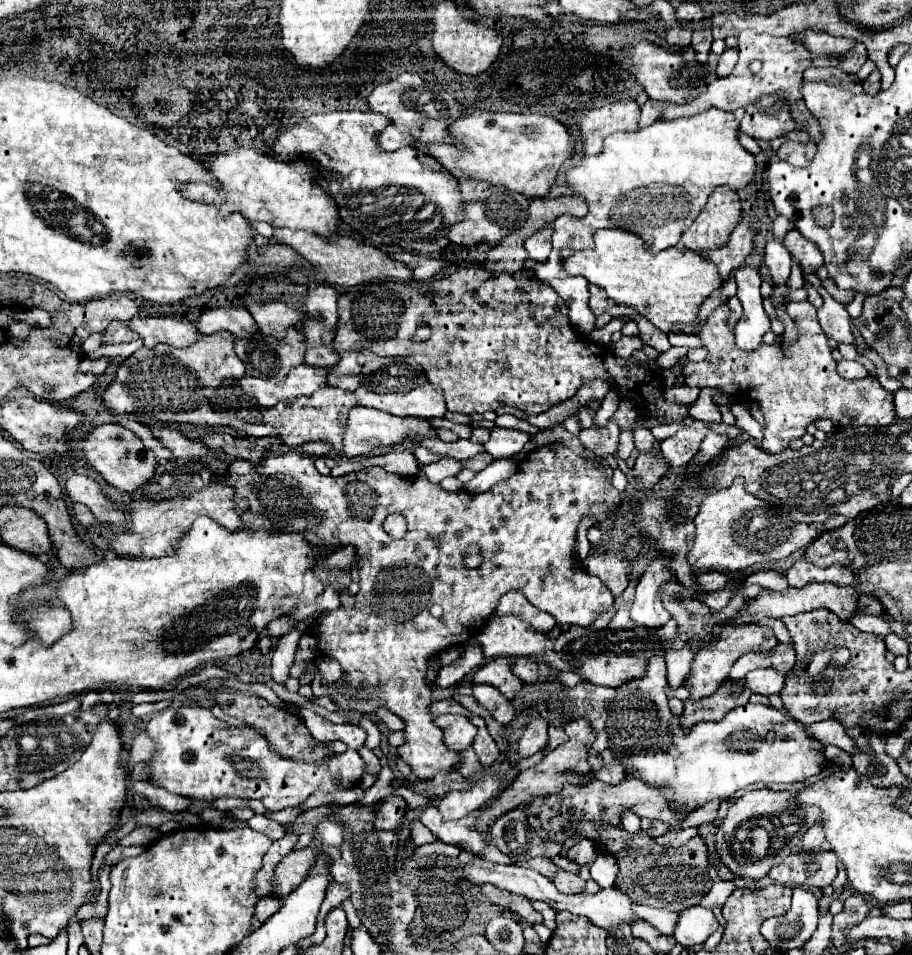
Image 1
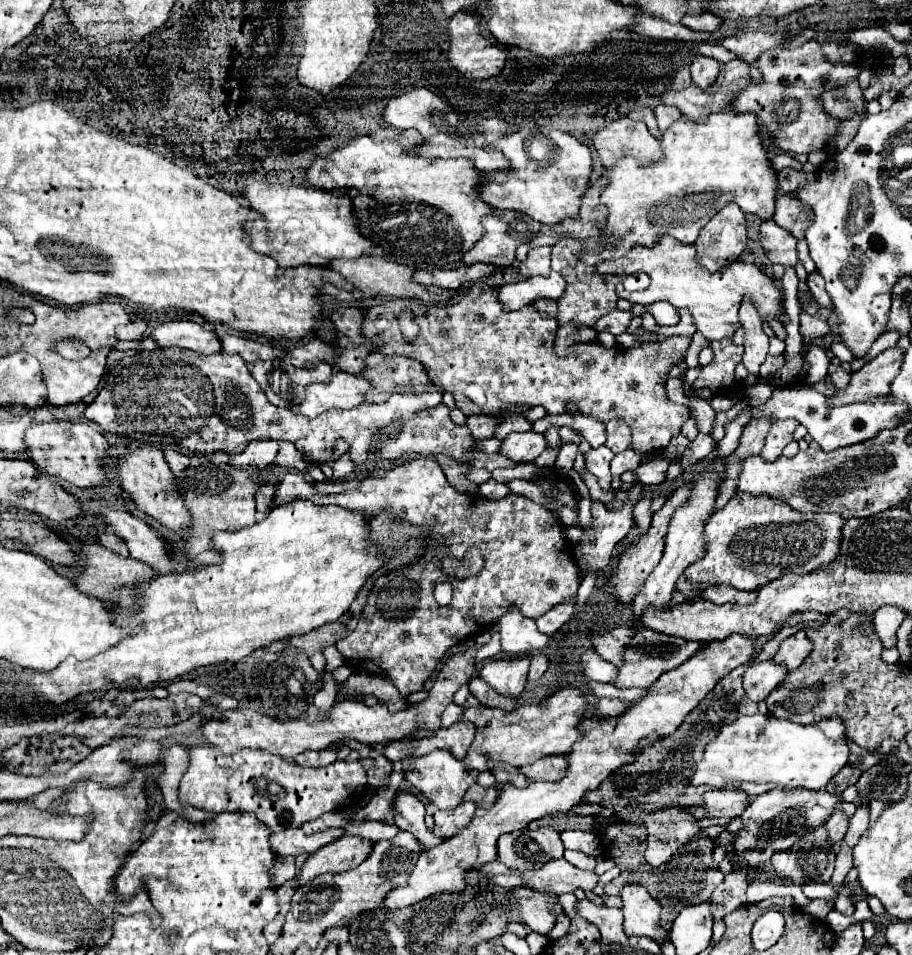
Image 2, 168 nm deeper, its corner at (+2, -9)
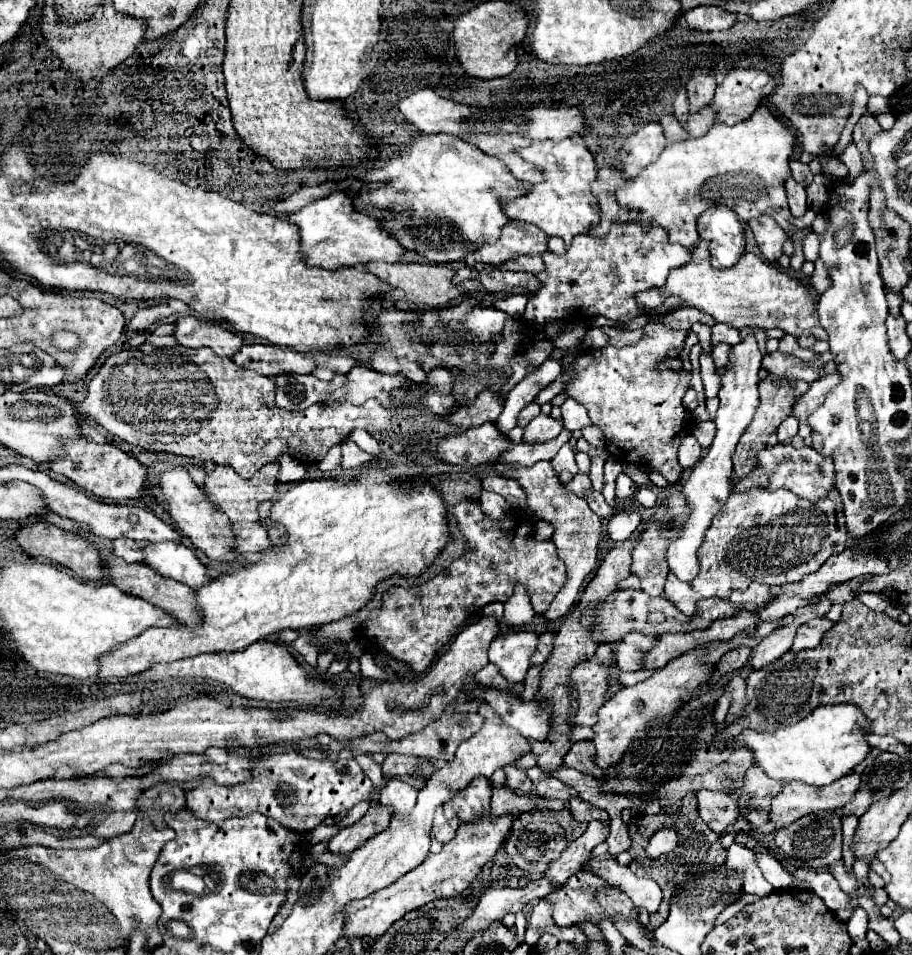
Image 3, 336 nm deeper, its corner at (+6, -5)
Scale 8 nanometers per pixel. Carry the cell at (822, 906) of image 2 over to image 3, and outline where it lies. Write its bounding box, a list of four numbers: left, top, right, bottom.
[792,868,851,911]

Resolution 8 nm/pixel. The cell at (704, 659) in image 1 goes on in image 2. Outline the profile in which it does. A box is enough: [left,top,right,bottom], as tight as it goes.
[383,635,755,909]

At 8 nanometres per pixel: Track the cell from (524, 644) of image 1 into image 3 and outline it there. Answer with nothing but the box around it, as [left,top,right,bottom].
[505,585,533,629]

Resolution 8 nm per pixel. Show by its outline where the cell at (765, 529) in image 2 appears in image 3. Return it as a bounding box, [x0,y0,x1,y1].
[663,489,849,617]

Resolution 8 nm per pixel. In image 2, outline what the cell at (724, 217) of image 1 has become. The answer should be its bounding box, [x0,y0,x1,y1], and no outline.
[695,203,745,271]

